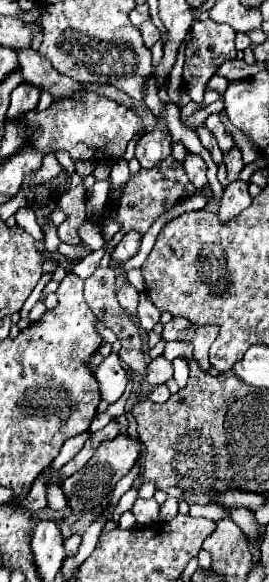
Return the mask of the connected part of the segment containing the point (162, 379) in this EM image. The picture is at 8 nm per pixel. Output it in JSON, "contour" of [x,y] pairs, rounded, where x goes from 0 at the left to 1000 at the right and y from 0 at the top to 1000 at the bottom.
{"contour":[[[591,612],[591,615],[561,619],[561,625],[546,632],[546,646],[539,646],[539,653],[524,653],[517,677],[539,684],[561,674],[561,667],[576,667],[584,660],[613,660],[636,649],[643,649],[636,622],[621,622],[606,612]]]}

